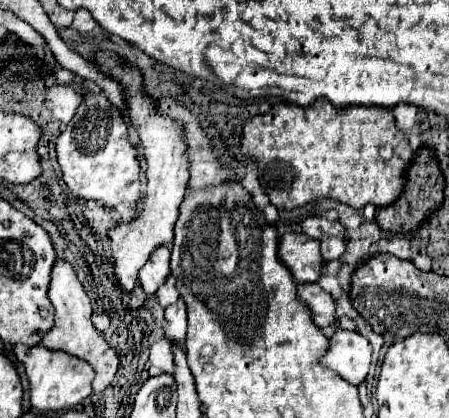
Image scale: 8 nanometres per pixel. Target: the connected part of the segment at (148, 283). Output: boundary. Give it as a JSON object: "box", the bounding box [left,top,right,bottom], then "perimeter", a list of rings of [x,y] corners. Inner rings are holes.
{"box":[139,246,171,296],"perimeter":[[[159,246],[153,252],[153,256],[149,258],[149,262],[143,266],[143,270],[139,272],[141,288],[145,294],[153,296],[157,292],[157,288],[161,284],[165,284],[165,280],[169,276],[169,256],[171,256],[171,250],[167,246]]]}

